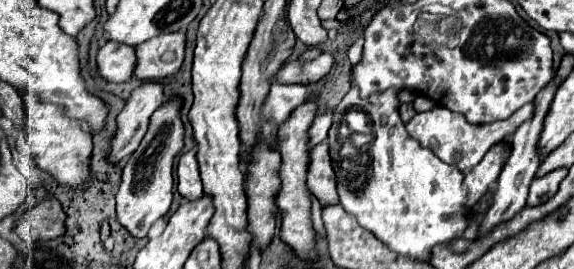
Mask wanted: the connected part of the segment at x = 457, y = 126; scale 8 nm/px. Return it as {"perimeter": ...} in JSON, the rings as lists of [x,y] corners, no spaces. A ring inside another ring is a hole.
{"perimeter":[[[527,103],[523,105],[513,117],[505,119],[505,121],[493,121],[493,123],[483,123],[483,125],[471,125],[465,121],[465,117],[461,113],[453,113],[449,111],[447,107],[443,105],[435,105],[431,111],[425,111],[425,113],[417,113],[409,123],[407,123],[407,131],[413,139],[417,139],[421,143],[421,147],[427,147],[427,149],[433,149],[433,153],[457,167],[461,173],[467,173],[471,171],[481,159],[483,155],[495,145],[499,143],[503,137],[515,133],[515,129],[533,115],[533,105]]]}

